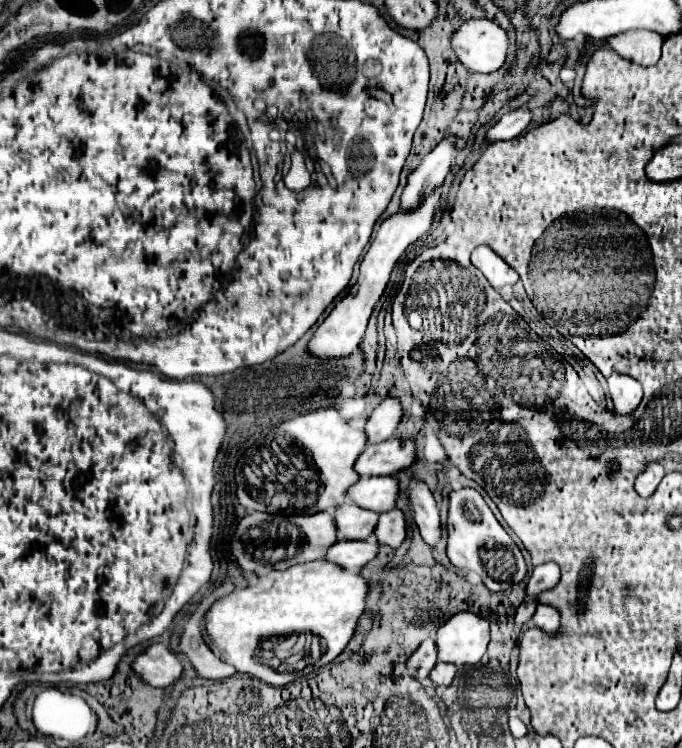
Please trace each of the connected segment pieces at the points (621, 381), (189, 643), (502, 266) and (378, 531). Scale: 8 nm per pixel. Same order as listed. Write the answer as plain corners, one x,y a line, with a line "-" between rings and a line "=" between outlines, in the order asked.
613,373
609,379
609,395
613,399
615,405
615,415
631,415
643,397
641,385
629,377
629,375
621,375
621,373
=
207,597
203,599
199,605
193,607
191,615
185,619
183,629
181,629
181,641
179,641
179,649
181,653
189,659
189,663
193,665
195,673
203,679
227,679
235,673
235,669
231,665
225,665
223,661
219,661
205,645
201,633
199,633
199,619
203,615
203,611
211,605
215,597
=
481,245
473,251
471,263
487,277
491,287
497,291
503,289
505,285
515,285
519,281
519,275
485,245
=
399,509
379,513
379,521
373,529
373,535
379,545
389,545
397,549
405,539
405,517

